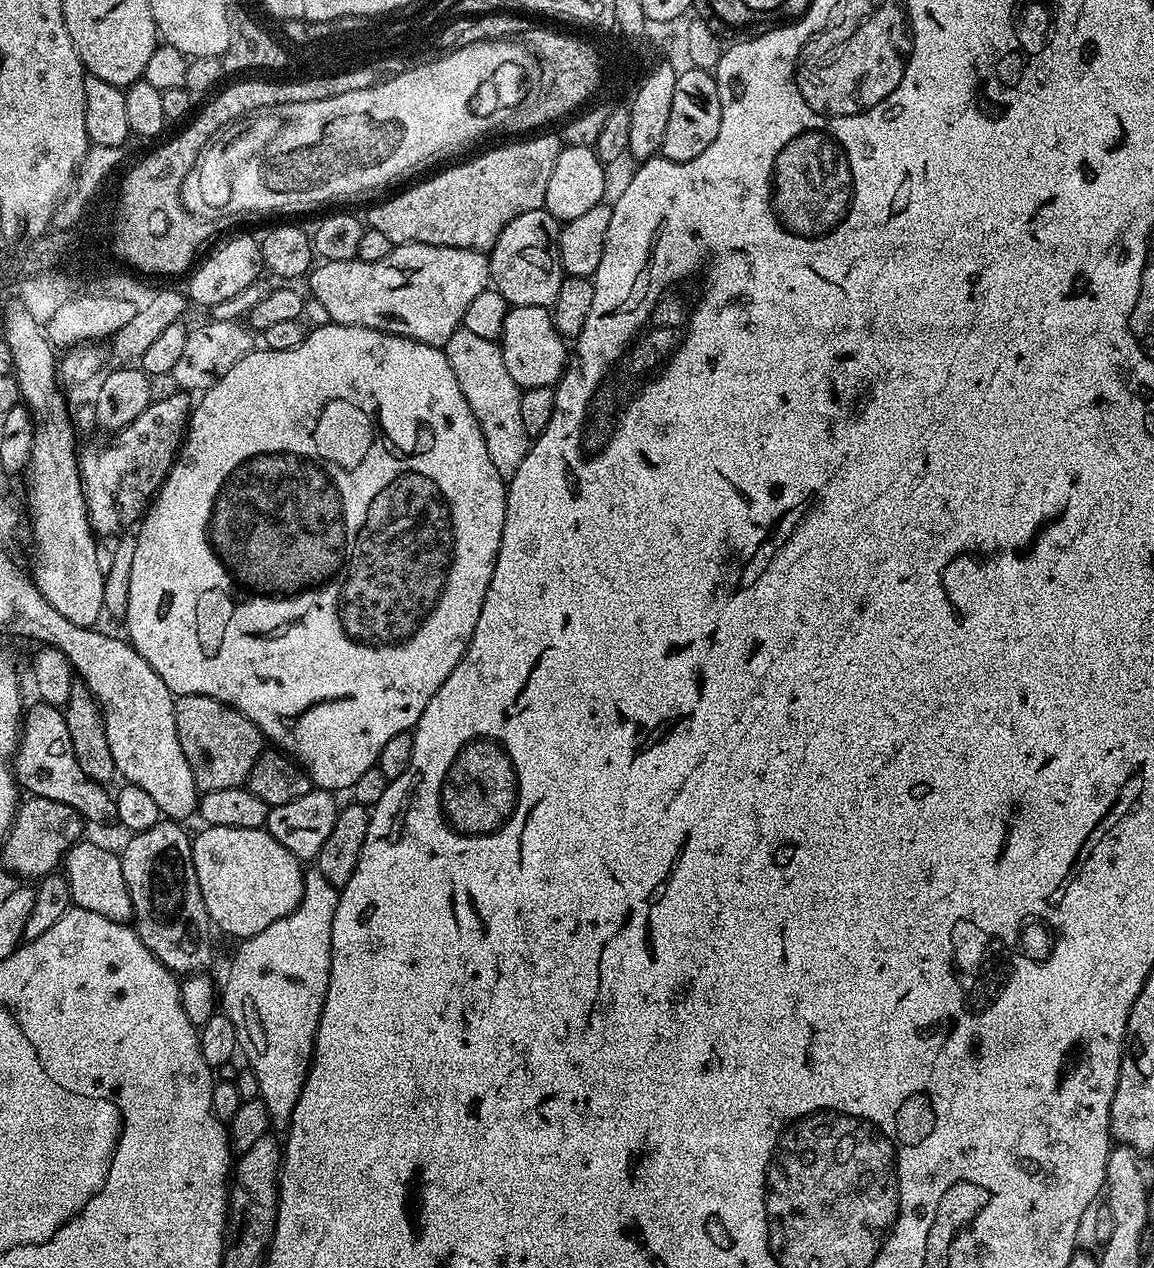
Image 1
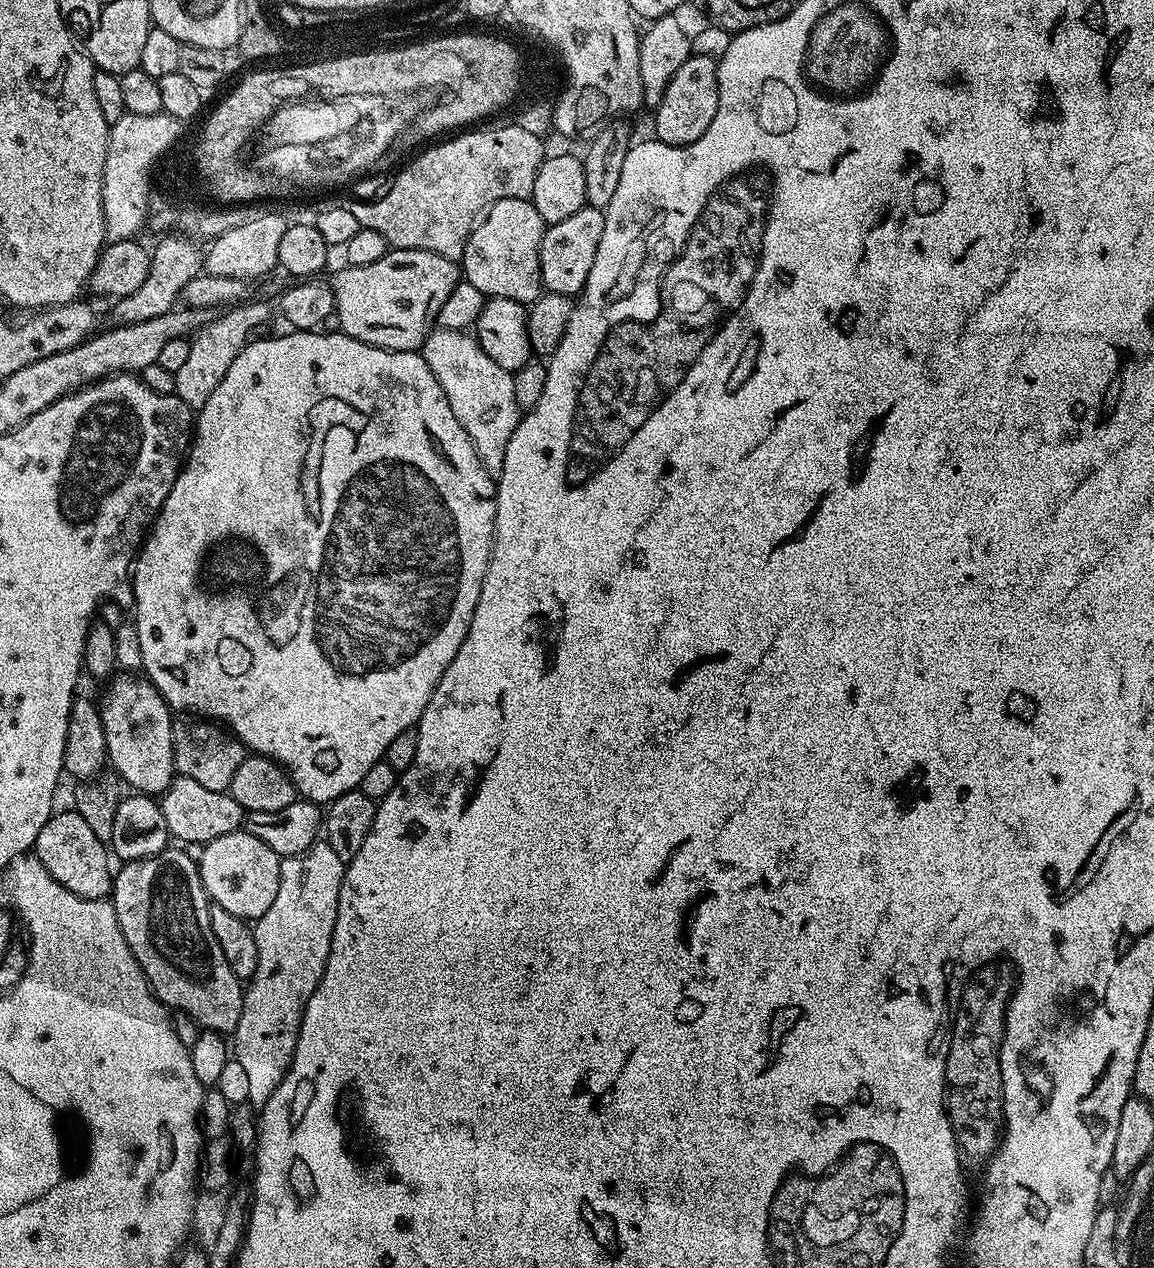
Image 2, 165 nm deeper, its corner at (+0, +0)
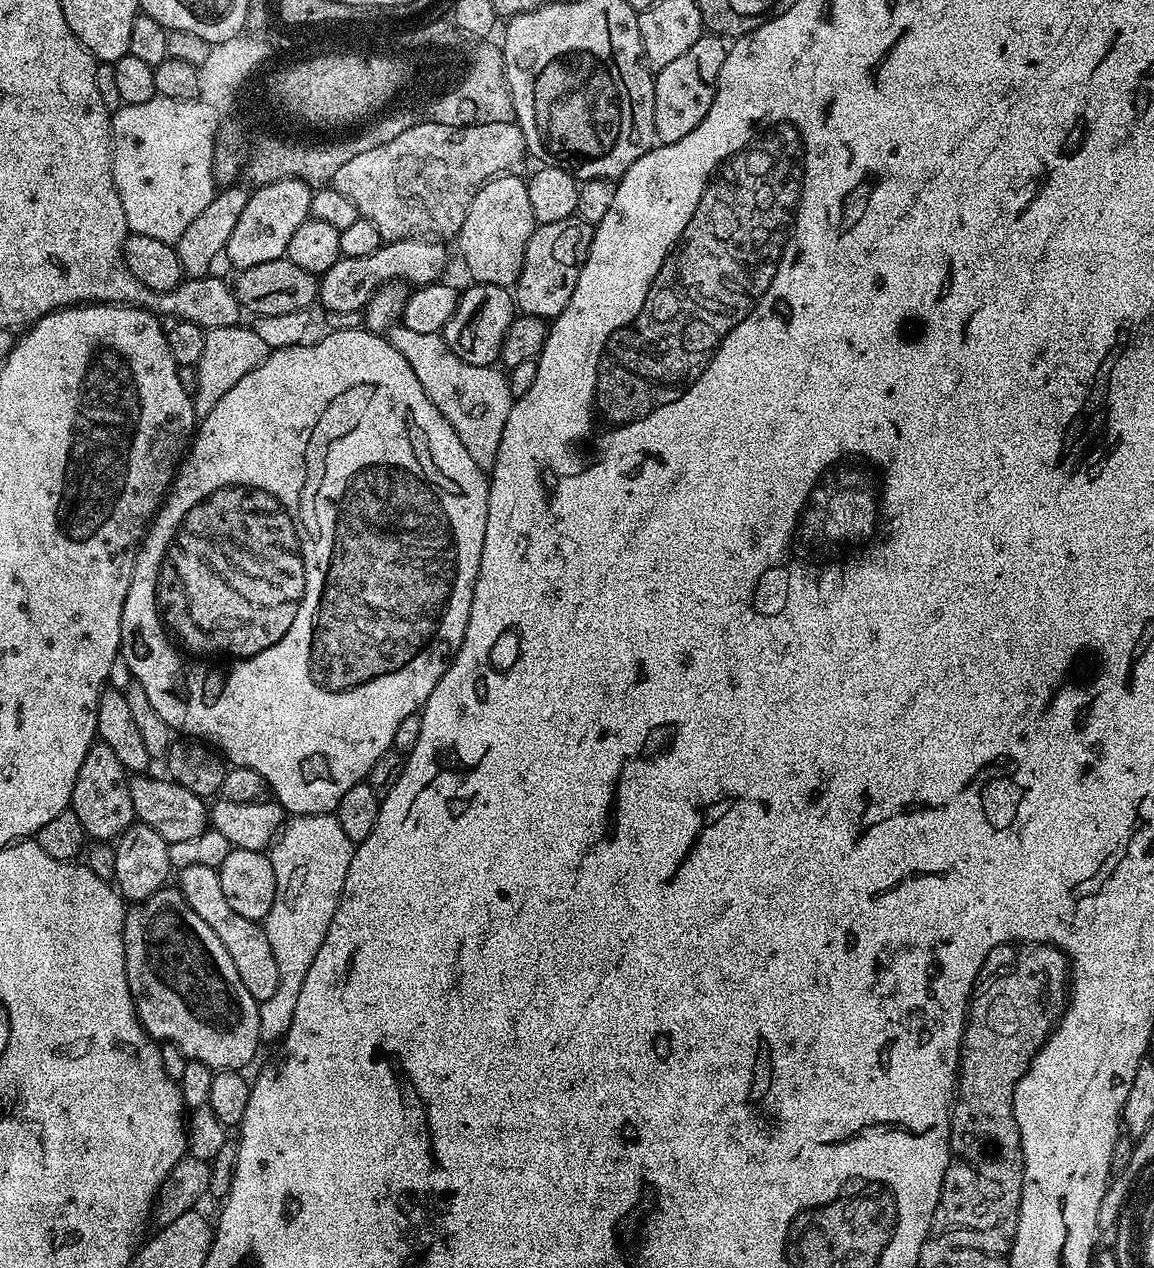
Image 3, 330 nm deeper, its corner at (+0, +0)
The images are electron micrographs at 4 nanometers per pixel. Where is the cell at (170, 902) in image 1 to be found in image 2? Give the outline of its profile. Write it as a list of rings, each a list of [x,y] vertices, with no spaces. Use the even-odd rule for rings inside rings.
[[[169,846],[150,858],[129,860],[119,867],[115,869],[110,893],[112,914],[118,918],[122,938],[126,938],[126,946],[130,946],[151,992],[165,1008],[186,1013],[201,1029],[235,1033],[238,1018],[242,1018],[244,988],[234,970],[230,970],[230,962],[226,962],[226,954],[222,954],[214,930],[210,930],[210,901],[200,881],[197,861],[191,860],[183,847]]]

